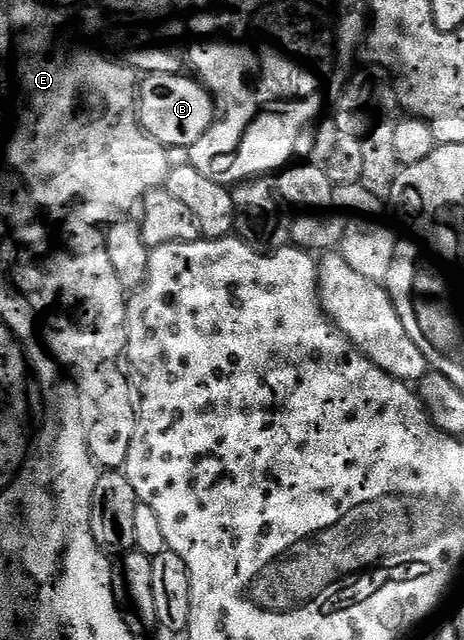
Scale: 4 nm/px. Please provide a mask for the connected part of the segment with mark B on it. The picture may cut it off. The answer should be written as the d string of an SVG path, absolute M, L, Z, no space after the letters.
M150 74L137 92L137 118L160 146L193 146L215 121L215 99L196 77L179 74Z

